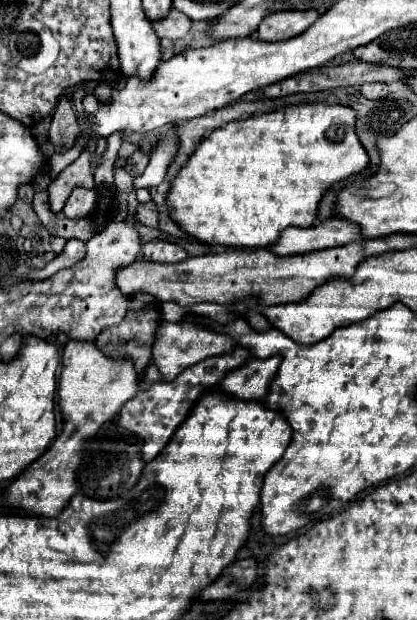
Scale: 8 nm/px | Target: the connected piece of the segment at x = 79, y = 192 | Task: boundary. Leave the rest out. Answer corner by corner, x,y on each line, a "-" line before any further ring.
76,187
72,191
72,195
68,197
62,213
68,219
82,219
86,217
96,203
96,189
84,189
84,187

